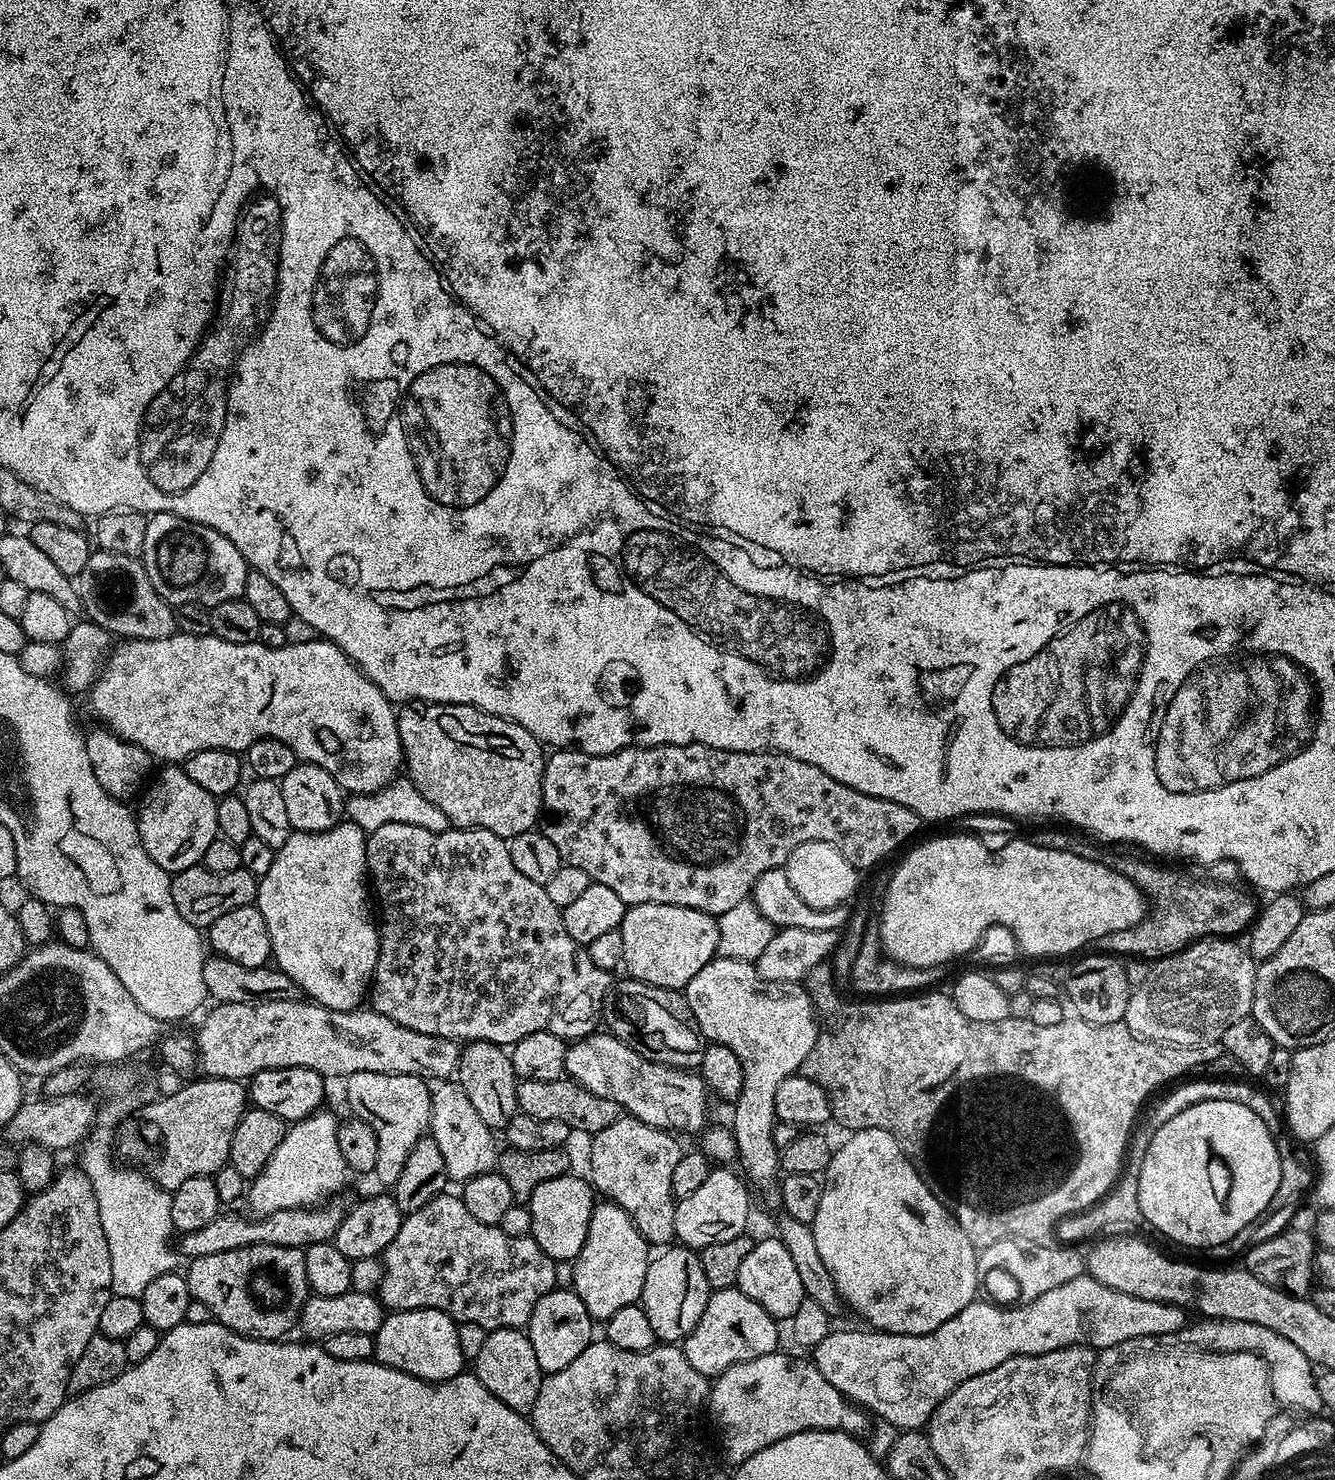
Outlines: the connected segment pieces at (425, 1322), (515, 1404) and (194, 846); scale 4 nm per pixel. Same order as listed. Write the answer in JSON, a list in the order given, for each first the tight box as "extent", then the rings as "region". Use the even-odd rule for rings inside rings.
[{"extent":[374,1308,464,1382],"region":[[[405,1308],[385,1315],[382,1326],[374,1334],[374,1356],[379,1363],[419,1380],[439,1382],[461,1375],[464,1368],[464,1348],[460,1345],[457,1321],[442,1310]]]},{"extent":[474,1328,545,1413],"region":[[[493,1328],[480,1344],[476,1352],[474,1374],[498,1402],[506,1402],[510,1410],[531,1413],[534,1401],[538,1399],[538,1390],[542,1390],[545,1372],[538,1366],[538,1357],[534,1355],[534,1346],[527,1331],[518,1328]]]},{"extent":[136,766,218,874],"region":[[[164,766],[147,785],[144,801],[136,816],[142,846],[162,870],[175,874],[197,867],[206,854],[206,846],[218,838],[216,827],[217,797],[211,796],[198,782],[194,782],[180,766]],[[156,778],[156,781],[154,781]],[[148,792],[148,793],[147,793]]]}]

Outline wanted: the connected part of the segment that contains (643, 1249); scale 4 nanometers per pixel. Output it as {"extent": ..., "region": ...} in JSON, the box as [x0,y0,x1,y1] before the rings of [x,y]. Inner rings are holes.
{"extent":[571,1203,650,1322],"region":[[[597,1203],[592,1210],[586,1242],[572,1265],[571,1291],[576,1292],[578,1298],[582,1298],[582,1306],[586,1306],[593,1321],[607,1322],[611,1316],[618,1314],[618,1310],[622,1310],[622,1306],[630,1306],[639,1301],[642,1286],[646,1286],[649,1259],[650,1245],[642,1233],[637,1230],[636,1223],[630,1218],[630,1214],[626,1214],[626,1210],[622,1210],[614,1203]]]}

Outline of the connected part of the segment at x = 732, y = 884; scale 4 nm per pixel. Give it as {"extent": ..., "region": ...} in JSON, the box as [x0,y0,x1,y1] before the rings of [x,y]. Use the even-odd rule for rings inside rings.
{"extent":[542,744,922,918],"region":[[[659,744],[653,748],[623,748],[621,752],[605,756],[591,756],[579,750],[553,751],[547,757],[544,766],[543,815],[546,817],[543,821],[545,824],[542,824],[543,834],[546,838],[550,838],[550,842],[554,842],[554,846],[558,846],[561,861],[570,866],[578,866],[578,870],[586,870],[586,874],[595,883],[610,886],[610,890],[614,890],[614,894],[622,898],[624,905],[673,904],[706,912],[717,918],[726,910],[738,906],[738,902],[749,899],[758,877],[766,874],[768,870],[784,868],[791,852],[803,843],[811,840],[829,843],[830,846],[836,847],[856,869],[865,870],[882,863],[891,852],[899,853],[909,843],[907,840],[922,827],[920,816],[914,814],[914,810],[898,802],[890,802],[886,798],[874,798],[870,794],[862,794],[830,778],[830,774],[818,770],[818,766],[810,766],[810,762],[802,762],[798,758],[788,756],[785,752],[771,750],[731,752],[721,748],[711,748],[705,744]]]}

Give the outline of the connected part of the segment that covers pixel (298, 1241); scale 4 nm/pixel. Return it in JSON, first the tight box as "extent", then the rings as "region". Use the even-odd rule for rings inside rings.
{"extent":[178,1207,342,1260],"region":[[[324,1207],[287,1208],[268,1216],[252,1218],[254,1220],[235,1220],[232,1216],[221,1214],[214,1218],[214,1222],[210,1222],[210,1226],[202,1226],[202,1230],[183,1233],[179,1237],[180,1244],[178,1240],[178,1252],[181,1257],[188,1256],[187,1258],[197,1260],[206,1254],[218,1254],[247,1244],[273,1244],[299,1249],[310,1244],[323,1244],[335,1237],[336,1227],[339,1226],[342,1215],[341,1209]]]}

